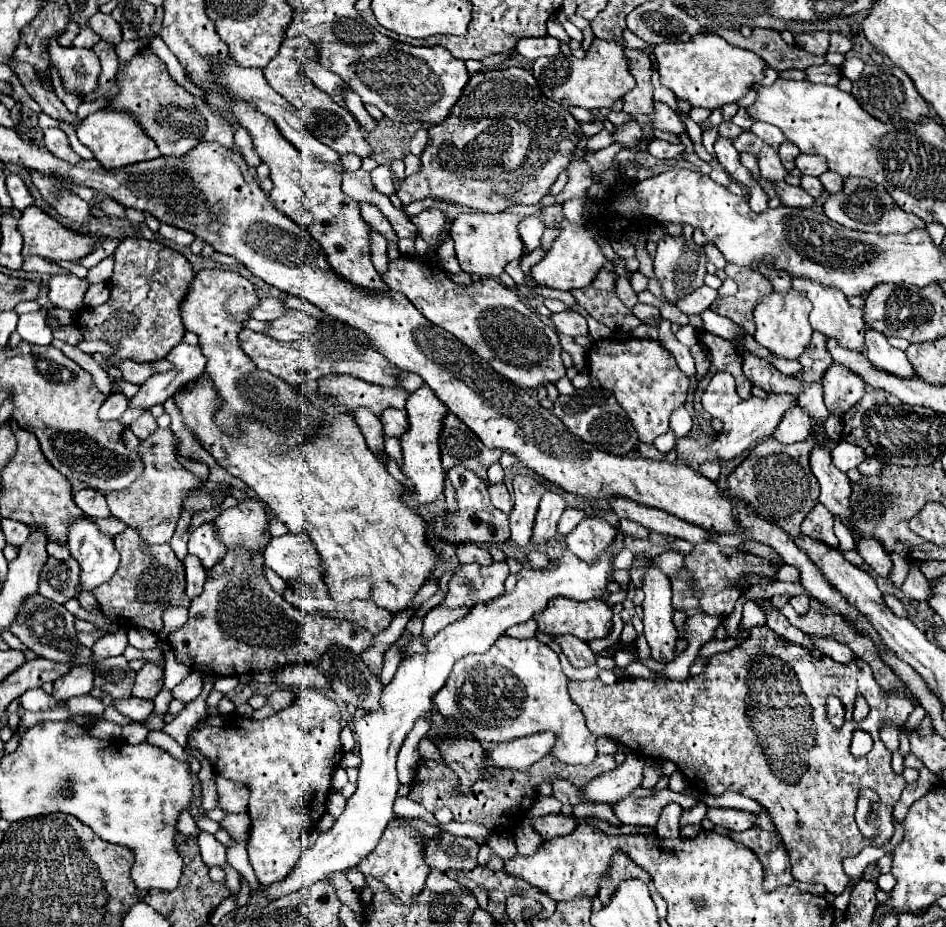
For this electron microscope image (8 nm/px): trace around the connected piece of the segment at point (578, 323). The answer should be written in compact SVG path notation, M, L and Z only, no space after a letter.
M573 310L553 314L551 322L555 324L555 328L561 334L567 334L567 336L573 336L573 338L581 336L581 334L587 334L587 320L581 314L573 312Z

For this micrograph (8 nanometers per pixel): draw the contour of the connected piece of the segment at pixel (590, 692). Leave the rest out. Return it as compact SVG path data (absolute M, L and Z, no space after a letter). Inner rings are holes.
M755 626L741 644L728 652L711 656L705 672L699 676L691 676L683 681L625 678L617 680L613 686L603 684L599 678L587 682L569 682L569 696L583 710L587 726L593 734L613 738L613 742L627 746L643 758L675 762L695 792L721 796L723 792L731 790L765 806L785 842L787 854L791 858L793 878L799 882L821 882L829 892L841 894L847 886L847 876L841 866L843 858L857 856L865 846L881 848L889 842L867 840L861 836L853 818L857 792L861 788L871 788L881 800L885 800L885 804L899 802L907 782L891 768L891 752L879 738L879 724L883 720L903 724L915 706L905 696L885 696L875 682L869 664L859 658L851 660L849 664L835 662L827 654L815 658L801 644L793 644L777 636L767 626ZM757 646L763 654L763 662L753 662ZM827 696L841 698L847 710L843 728L833 728L827 720ZM857 696L863 696L869 704L869 716L863 722L855 722L853 718ZM853 730L869 732L875 742L873 750L863 758L853 758L849 752Z

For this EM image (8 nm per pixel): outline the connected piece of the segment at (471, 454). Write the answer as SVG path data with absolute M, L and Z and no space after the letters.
M447 412L443 420L439 446L445 472L449 472L449 468L453 466L463 466L485 482L487 468L503 454L497 448L485 448L485 444L481 444L481 440L477 440L477 436L453 412Z

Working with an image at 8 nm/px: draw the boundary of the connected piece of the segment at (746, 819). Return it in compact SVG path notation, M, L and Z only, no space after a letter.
M709 808L707 818L717 824L717 826L725 826L733 832L745 832L755 824L757 814L747 812L747 810L733 810L733 808Z

